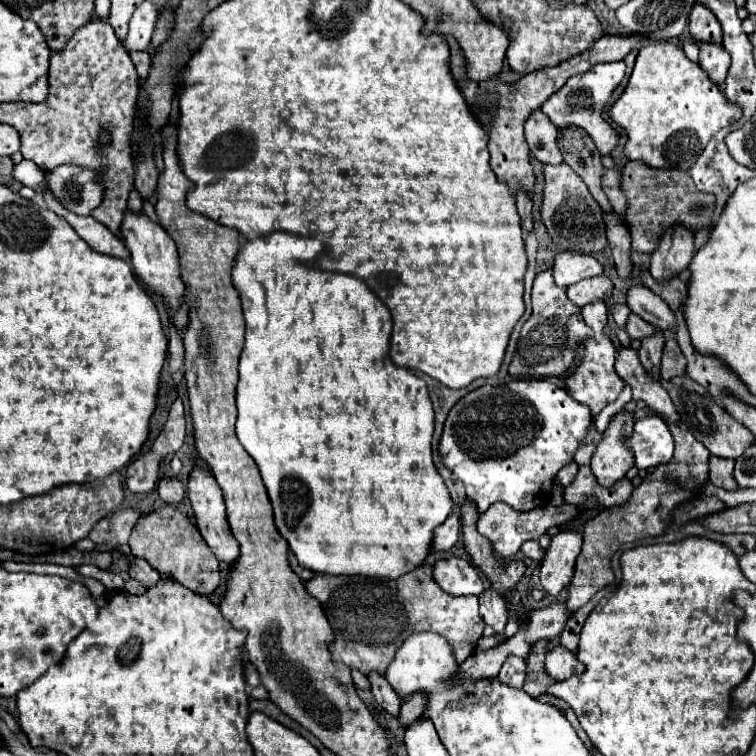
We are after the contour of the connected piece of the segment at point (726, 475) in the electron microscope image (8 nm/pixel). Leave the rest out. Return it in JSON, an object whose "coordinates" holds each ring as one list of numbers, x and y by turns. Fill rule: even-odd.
{"coordinates":[[711,456,709,458,709,482,725,490,737,490,739,486,733,480,733,466,735,466,735,460]]}

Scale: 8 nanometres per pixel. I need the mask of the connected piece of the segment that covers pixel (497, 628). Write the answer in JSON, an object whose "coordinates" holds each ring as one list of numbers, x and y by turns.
{"coordinates":[[487,588,479,596,479,608,481,608,481,620,485,624,489,624,497,636,501,636,507,626,507,620,509,620,507,606,505,606,505,600,501,598,501,594,495,592,493,588]]}

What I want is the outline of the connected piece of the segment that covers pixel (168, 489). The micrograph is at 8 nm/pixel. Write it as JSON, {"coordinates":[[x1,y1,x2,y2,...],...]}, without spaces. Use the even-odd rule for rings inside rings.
{"coordinates":[[171,478,171,480,161,480,159,488,157,488,159,496,163,502,171,504,171,506,179,506,185,500,185,488,179,480]]}

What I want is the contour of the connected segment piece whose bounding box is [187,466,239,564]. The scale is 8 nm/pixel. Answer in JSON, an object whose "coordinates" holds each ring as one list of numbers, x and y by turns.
{"coordinates":[[193,466,191,474,189,474,189,484,187,484,187,496,191,500,191,506,193,506,193,512,195,512,195,524,201,532,201,536,205,538,207,546,213,550,213,554,231,564,237,560,239,556,239,544,237,540,233,538,231,530,229,530,229,524,227,524,227,514,225,514,225,502,223,502,223,492,215,480,215,476,207,470,207,468,201,468,201,466]]}

